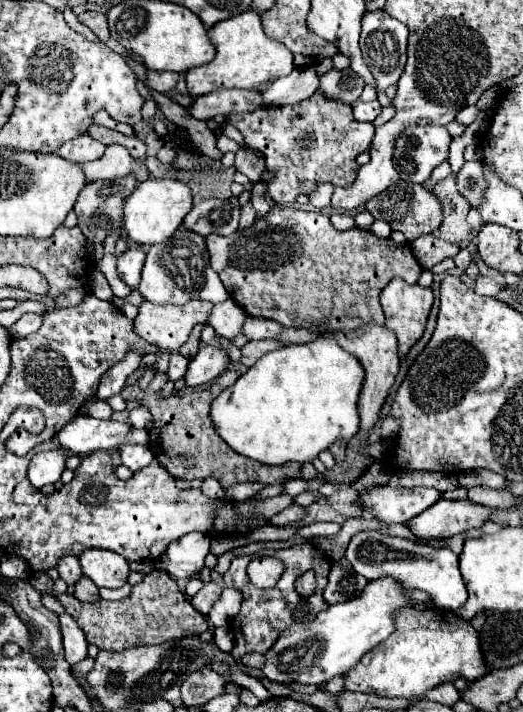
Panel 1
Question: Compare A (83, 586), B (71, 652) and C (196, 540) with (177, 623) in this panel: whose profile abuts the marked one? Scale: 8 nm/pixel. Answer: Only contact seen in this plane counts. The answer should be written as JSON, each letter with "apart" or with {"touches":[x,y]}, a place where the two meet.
{"A":{"touches":[85,601]},"B":{"touches":[78,626]},"C":{"touches":[165,571]}}

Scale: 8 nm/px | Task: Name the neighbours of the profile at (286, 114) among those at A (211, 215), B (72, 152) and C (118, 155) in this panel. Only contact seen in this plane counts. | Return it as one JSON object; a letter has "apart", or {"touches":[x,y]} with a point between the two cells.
{"A":"apart","B":"apart","C":"apart"}

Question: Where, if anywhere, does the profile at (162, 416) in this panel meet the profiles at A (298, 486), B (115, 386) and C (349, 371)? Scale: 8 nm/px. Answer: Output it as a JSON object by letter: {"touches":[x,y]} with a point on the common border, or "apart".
{"A":{"touches":[292,478]},"B":"apart","C":{"touches":[232,448]}}

